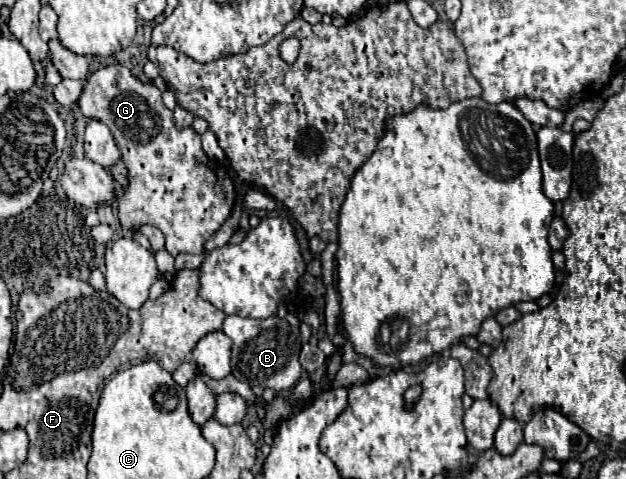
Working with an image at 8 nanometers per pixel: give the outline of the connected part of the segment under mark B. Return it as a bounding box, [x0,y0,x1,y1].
[223,316,301,392]

